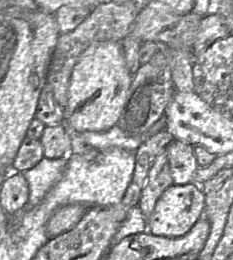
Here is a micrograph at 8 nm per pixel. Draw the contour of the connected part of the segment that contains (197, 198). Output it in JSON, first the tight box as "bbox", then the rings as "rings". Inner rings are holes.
{"bbox":[147,184,205,237],"rings":[[[172,184],[158,199],[147,220],[147,230],[155,236],[182,237],[203,216],[204,210],[205,194],[200,186]]]}

